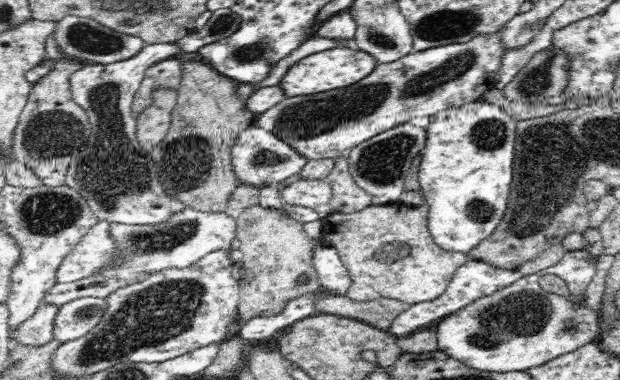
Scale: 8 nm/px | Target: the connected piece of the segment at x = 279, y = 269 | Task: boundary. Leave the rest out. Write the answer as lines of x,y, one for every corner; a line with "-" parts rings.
259,203
247,207
237,217
236,235
238,241
242,243
240,250
244,256
241,263
246,271
244,279
239,281
238,313
242,316
242,320
248,322
259,316
278,316
292,299
322,289
313,267
314,249
316,249
316,241
319,240
310,239
302,226
301,222
286,213
264,208

